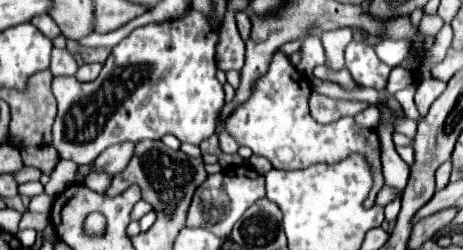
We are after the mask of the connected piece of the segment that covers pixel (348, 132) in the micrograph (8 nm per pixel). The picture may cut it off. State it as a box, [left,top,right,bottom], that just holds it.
[227,54,383,208]

